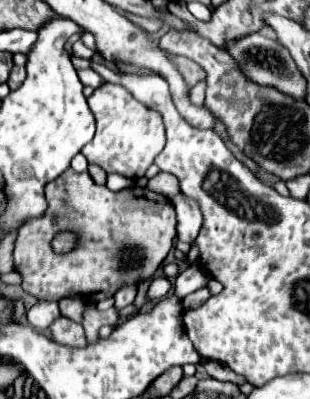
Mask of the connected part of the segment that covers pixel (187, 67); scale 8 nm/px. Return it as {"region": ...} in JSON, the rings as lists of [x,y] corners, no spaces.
{"region":[[[173,55],[173,61],[177,63],[179,71],[183,73],[185,81],[187,81],[191,87],[193,87],[197,81],[201,81],[201,79],[205,77],[205,71],[203,71],[197,63],[193,63],[191,59],[185,59],[185,57],[177,57],[177,55]]]}

